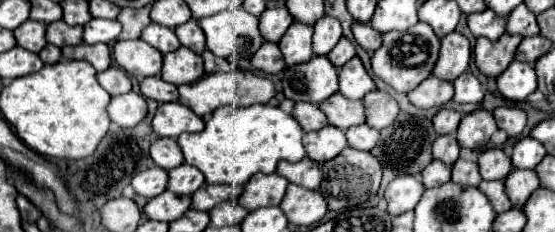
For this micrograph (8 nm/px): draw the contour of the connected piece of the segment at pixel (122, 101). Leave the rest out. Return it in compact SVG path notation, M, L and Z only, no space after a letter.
M134 91L112 97L108 103L108 115L110 115L110 127L133 128L140 119L146 117L146 99Z

